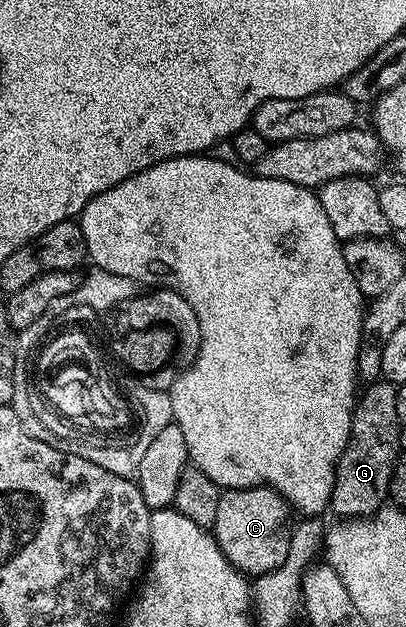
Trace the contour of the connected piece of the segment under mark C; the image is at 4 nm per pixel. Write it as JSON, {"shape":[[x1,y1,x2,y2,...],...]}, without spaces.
{"shape":[[270,485,224,490,217,501,213,534,221,553,247,577,268,575,287,560,291,544,293,508,283,494]]}

